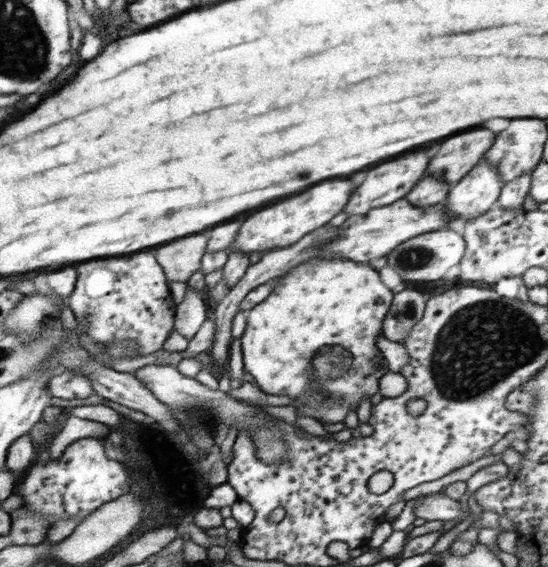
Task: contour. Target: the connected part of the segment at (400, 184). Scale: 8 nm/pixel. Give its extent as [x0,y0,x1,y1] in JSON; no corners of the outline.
[346,151,428,215]

